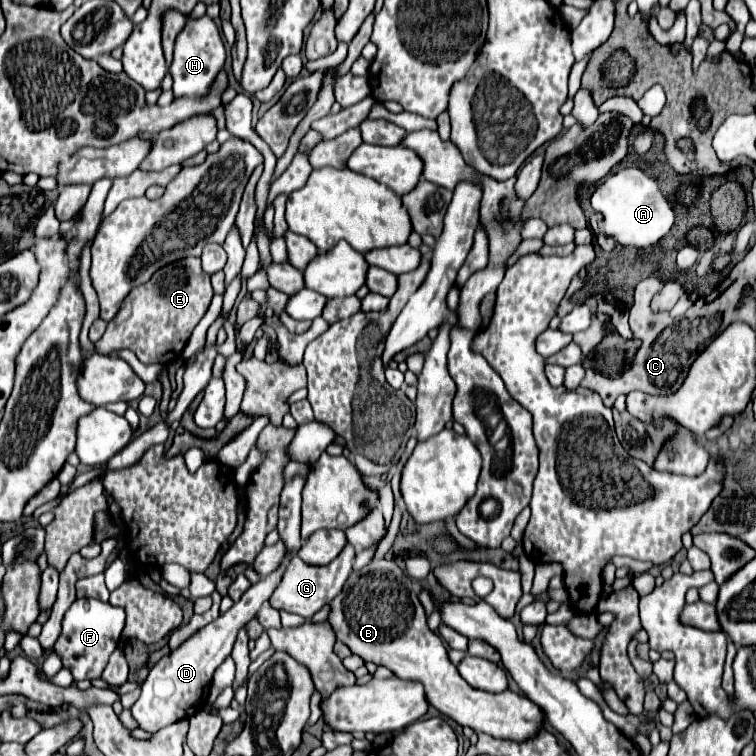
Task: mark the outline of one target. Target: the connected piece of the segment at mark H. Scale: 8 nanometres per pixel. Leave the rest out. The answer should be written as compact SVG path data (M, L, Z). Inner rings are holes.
M202 16L198 20L188 20L182 34L178 34L178 42L174 48L174 62L170 66L170 74L174 78L174 88L172 88L174 98L206 96L216 76L224 68L224 60L226 60L226 50L214 20L208 16Z

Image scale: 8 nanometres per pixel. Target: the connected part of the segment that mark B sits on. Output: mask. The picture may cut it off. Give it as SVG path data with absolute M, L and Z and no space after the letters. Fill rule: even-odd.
M372 560L362 570L354 570L350 574L350 578L346 580L342 592L330 602L330 614L326 620L332 626L336 640L344 642L352 650L352 654L358 654L364 662L374 662L378 666L386 666L402 680L420 682L424 686L426 700L430 702L430 706L434 706L444 716L458 722L460 726L470 726L474 732L486 732L496 738L512 738L516 742L532 738L542 728L544 714L526 696L514 694L510 690L492 694L486 690L472 688L466 680L462 680L456 666L450 664L442 640L426 626L426 614L418 600L418 590L416 590L414 580L396 562Z

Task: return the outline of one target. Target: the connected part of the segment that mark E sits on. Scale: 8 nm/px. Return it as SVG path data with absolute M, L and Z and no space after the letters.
M184 258L182 262L164 266L150 282L134 288L126 296L118 314L108 322L104 336L94 342L92 352L110 356L128 348L142 364L174 362L182 354L194 326L206 314L210 300L210 276L202 274L200 258Z

